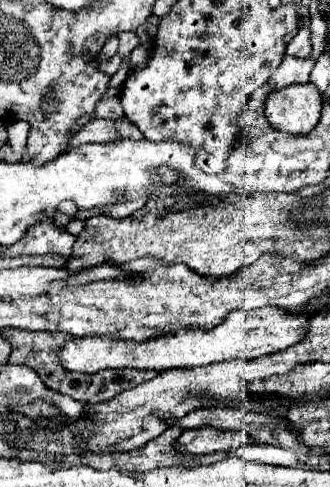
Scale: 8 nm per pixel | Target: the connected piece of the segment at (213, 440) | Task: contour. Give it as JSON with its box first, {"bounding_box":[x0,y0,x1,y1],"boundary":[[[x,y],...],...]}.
{"bounding_box":[174,427,253,455],"boundary":[[[213,427],[185,430],[174,443],[178,453],[206,455],[230,452],[246,443],[253,442],[244,431],[223,431]]]}

